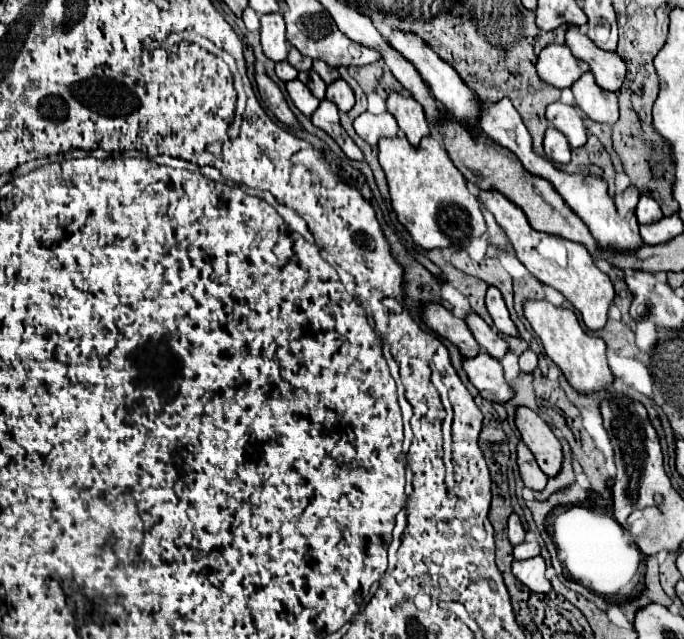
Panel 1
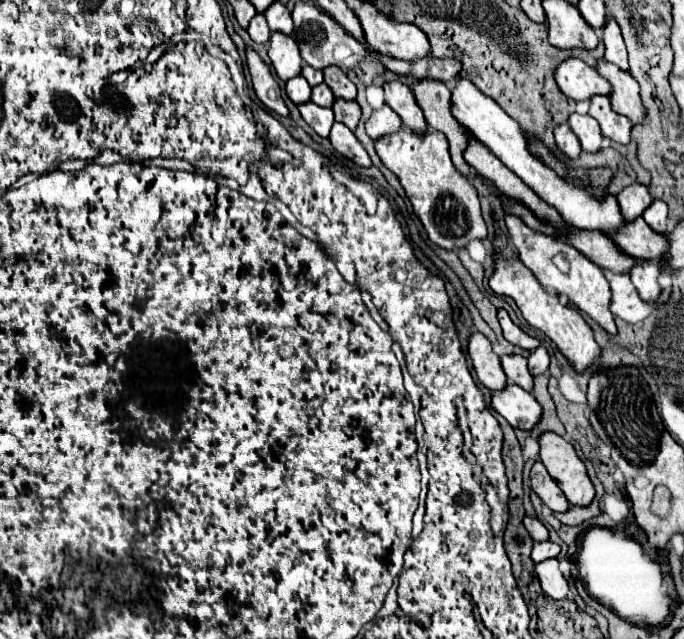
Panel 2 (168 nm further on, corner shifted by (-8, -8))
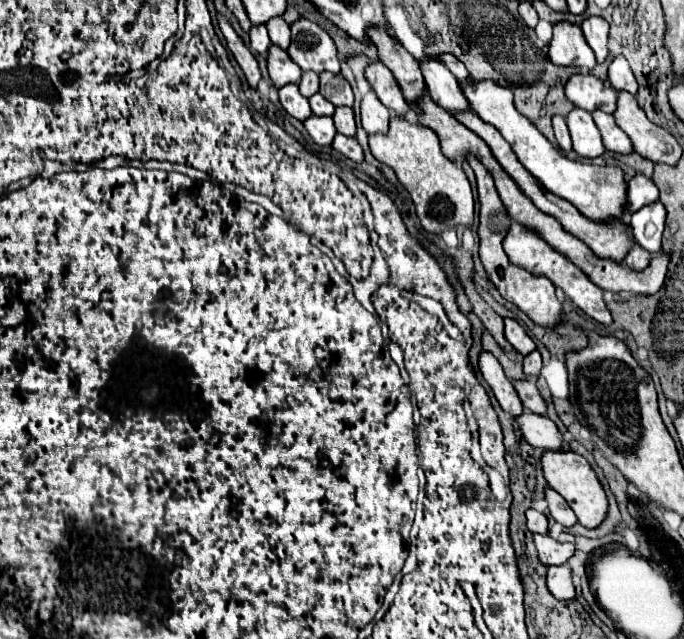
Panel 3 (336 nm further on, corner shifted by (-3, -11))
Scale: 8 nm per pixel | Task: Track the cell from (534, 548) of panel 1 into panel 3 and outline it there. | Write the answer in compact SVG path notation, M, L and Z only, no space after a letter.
M534 534L534 544L538 548L538 558L544 566L552 566L552 564L564 564L572 558L574 554L574 546L572 544L560 544L556 540L552 540L550 536L542 536L542 534Z

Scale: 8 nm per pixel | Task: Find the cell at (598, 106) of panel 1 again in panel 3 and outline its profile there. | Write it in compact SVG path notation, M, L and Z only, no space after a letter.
M594 110L592 118L594 118L594 122L596 122L596 126L598 126L600 134L602 134L606 150L616 152L616 154L630 154L632 152L630 140L626 140L626 134L618 128L618 124L616 124L612 114Z

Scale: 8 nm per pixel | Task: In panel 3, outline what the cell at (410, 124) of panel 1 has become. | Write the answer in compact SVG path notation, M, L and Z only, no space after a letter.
M374 62L364 70L366 80L370 82L372 90L376 92L376 96L380 98L380 102L396 116L404 116L410 106L406 104L398 82L394 80L392 72L382 64L382 62Z

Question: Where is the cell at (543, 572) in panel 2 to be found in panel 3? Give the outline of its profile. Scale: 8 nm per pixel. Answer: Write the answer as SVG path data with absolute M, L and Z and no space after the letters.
M550 566L548 568L548 588L560 600L576 598L572 584L572 570L568 566Z

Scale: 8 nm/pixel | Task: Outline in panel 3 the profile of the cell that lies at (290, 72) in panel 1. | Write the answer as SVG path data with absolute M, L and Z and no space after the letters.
M286 84L280 88L280 104L290 116L294 116L300 122L304 122L306 118L312 116L308 100L300 94L296 84Z

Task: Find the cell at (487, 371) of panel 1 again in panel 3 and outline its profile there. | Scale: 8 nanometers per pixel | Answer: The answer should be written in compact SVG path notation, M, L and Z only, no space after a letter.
M524 412L520 418L516 418L524 440L534 446L534 448L542 448L542 450L572 450L570 444L562 442L562 434L556 428L556 424L546 418L546 416L538 416L532 412Z

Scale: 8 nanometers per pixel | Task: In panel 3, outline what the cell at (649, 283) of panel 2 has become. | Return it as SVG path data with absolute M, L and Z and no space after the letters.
M634 244L634 246L628 250L624 262L626 262L626 266L632 268L632 270L644 270L644 268L650 264L650 258L652 258L652 256L650 256L640 244Z

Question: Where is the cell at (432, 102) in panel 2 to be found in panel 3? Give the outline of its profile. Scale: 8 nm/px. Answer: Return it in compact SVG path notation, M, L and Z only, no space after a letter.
M372 26L366 30L366 34L378 50L378 60L382 64L386 64L392 70L394 78L398 80L404 98L408 102L412 102L418 96L422 96L426 92L426 84L422 80L420 62L396 38L392 38L384 28Z

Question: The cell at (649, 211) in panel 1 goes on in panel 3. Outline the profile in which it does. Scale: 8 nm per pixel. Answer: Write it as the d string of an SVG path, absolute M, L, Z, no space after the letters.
M652 202L632 214L630 228L634 240L642 244L650 254L656 254L662 246L662 234L666 224L666 208L662 202Z

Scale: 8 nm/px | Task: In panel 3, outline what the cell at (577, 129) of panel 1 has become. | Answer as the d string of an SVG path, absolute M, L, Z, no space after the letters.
M572 110L566 116L568 122L568 130L572 136L572 150L584 158L596 158L604 152L604 144L600 138L600 132L590 116L590 112L586 110Z

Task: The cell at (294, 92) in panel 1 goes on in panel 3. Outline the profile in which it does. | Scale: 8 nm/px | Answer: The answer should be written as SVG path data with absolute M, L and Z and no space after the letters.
M310 116L308 120L304 120L304 126L308 130L308 134L312 136L312 140L318 146L330 146L334 136L336 136L336 128L332 118L320 118L320 116Z

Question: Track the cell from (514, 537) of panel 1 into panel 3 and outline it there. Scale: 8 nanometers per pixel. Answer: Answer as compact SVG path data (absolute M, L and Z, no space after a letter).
M530 508L526 512L526 518L528 518L530 532L534 532L534 534L548 534L548 518L542 512Z

